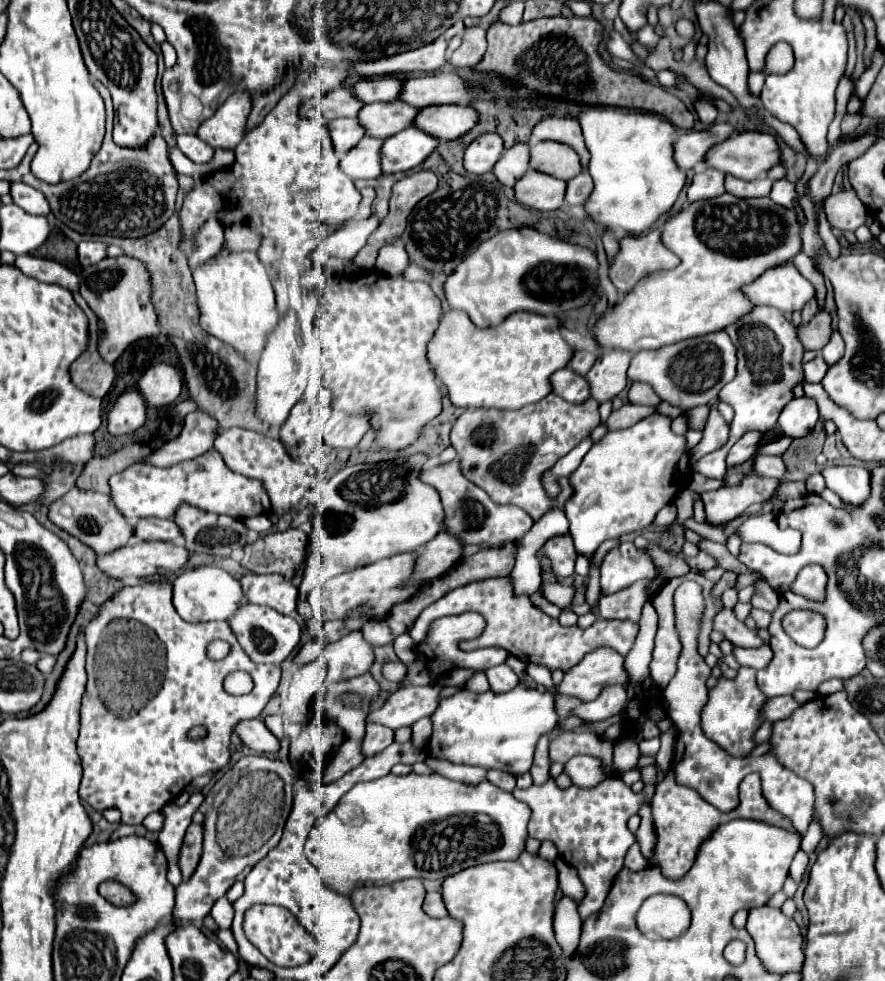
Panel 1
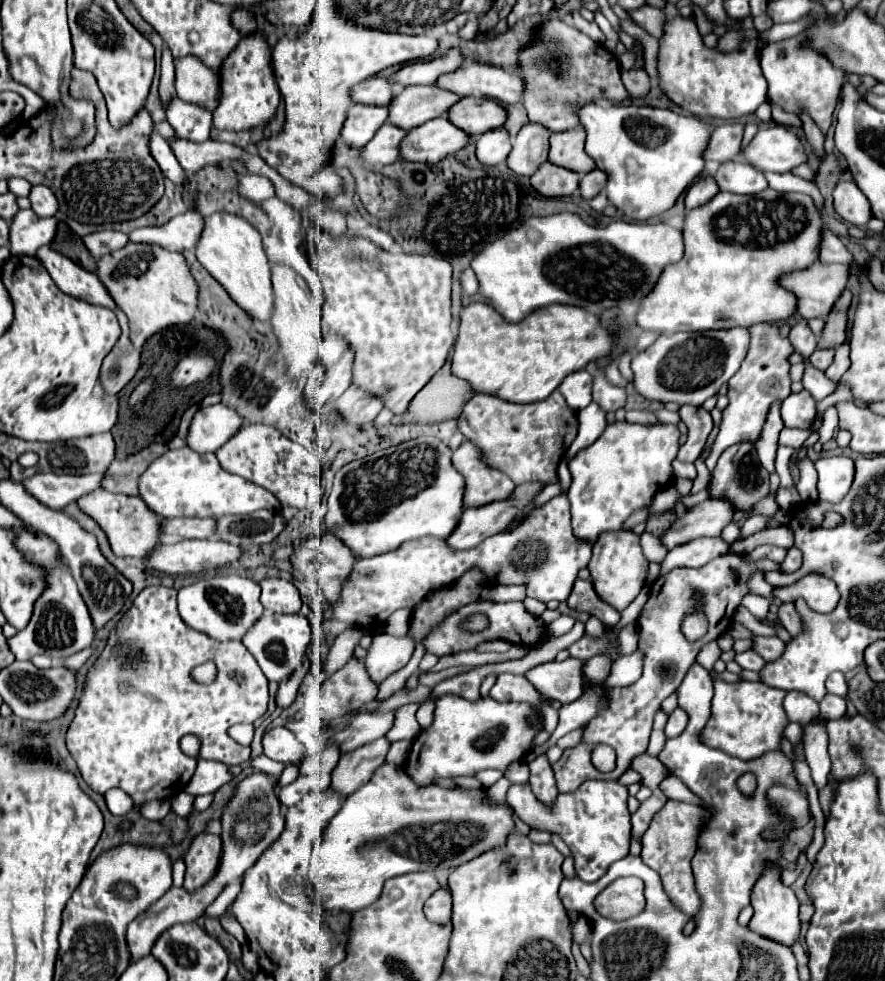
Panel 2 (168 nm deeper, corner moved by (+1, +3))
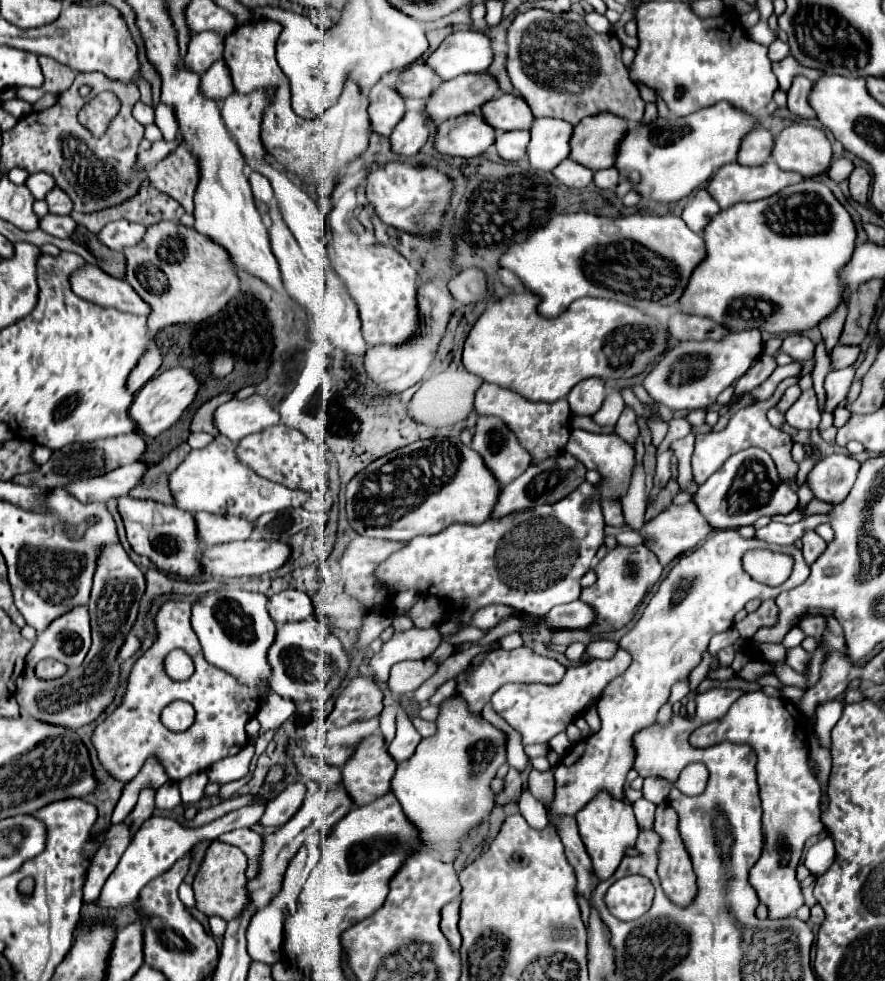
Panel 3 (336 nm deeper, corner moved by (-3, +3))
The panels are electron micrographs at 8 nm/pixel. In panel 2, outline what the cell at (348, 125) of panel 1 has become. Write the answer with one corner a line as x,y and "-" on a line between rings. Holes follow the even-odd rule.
351,105
347,111
347,119
343,123
341,139
351,149
361,149
375,131
385,123
387,107
371,107
371,105

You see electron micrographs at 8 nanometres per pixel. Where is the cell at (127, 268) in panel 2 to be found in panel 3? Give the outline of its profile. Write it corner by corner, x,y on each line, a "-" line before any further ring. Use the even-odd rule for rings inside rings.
159,221
149,225
143,241
125,249
125,257
125,279
153,309
147,323
151,335
173,323
199,323
215,315
241,287
241,279
227,251
223,251
219,243
213,243
213,239
181,223

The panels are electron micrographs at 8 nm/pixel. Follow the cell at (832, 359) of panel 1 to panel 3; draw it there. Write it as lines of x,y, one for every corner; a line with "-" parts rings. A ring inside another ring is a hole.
847,367
847,369
839,369
839,371
831,371
825,379
825,405
823,411
833,413
841,403
847,401
847,393
849,387
853,383
853,375
855,375
855,367

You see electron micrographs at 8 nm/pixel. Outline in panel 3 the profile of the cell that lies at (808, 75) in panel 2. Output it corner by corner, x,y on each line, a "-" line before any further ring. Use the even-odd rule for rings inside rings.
785,57
783,61
779,61
779,63
773,63
773,73
775,73
775,77
777,77
777,81
779,81
779,87
783,89
783,91
787,91
789,87
791,87
791,81
793,81
793,77
795,75
805,75
805,77
809,77
811,81
815,81
815,79
819,79
823,73
821,71
811,71
811,69
805,69
805,67
801,67
801,65
797,65
797,61
793,59
793,57

